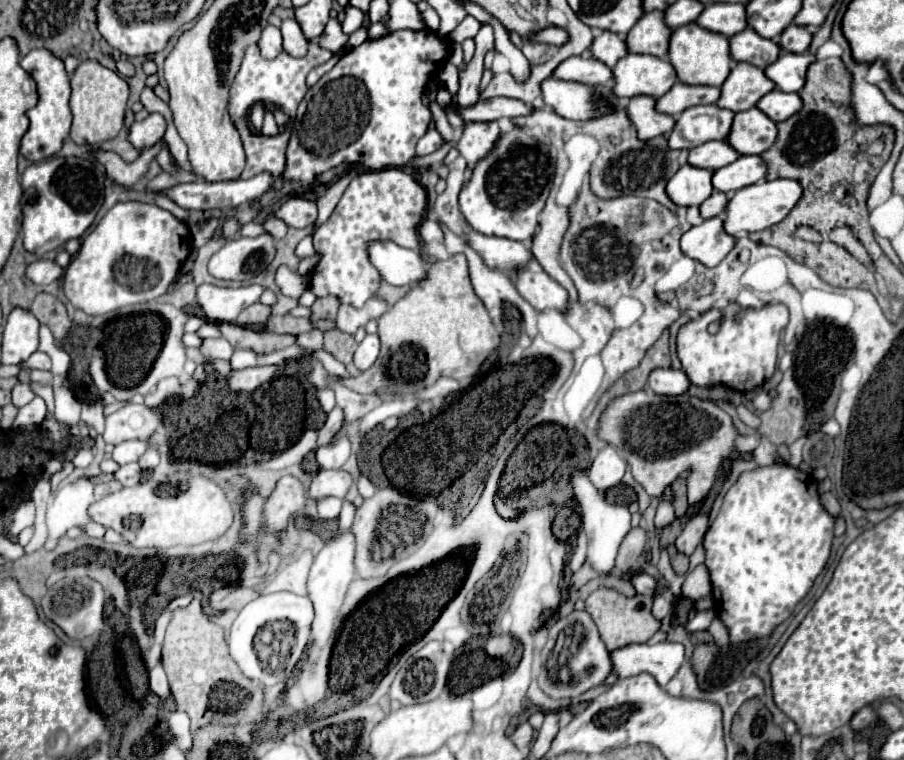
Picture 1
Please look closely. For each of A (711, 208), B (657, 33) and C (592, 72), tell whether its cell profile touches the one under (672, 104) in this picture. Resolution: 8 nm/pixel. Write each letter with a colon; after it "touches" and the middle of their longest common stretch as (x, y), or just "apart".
A: apart
B: apart
C: apart

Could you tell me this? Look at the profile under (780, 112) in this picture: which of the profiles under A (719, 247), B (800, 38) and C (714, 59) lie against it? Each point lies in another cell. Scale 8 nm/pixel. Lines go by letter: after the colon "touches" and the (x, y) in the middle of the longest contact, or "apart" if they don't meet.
A: apart
B: apart
C: apart

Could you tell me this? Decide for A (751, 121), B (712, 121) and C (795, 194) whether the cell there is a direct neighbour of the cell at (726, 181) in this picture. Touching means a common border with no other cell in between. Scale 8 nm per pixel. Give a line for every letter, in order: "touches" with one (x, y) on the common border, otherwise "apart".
A: touches (750, 154)
B: apart
C: touches (747, 185)

